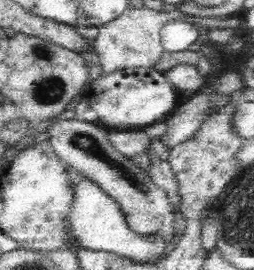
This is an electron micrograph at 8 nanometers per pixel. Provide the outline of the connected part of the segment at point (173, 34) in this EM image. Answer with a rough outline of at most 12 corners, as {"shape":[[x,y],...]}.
{"shape":[[181,18],[162,26],[164,52],[184,51],[197,41],[197,27]]}

